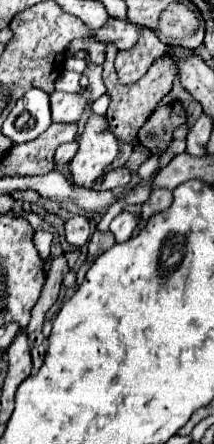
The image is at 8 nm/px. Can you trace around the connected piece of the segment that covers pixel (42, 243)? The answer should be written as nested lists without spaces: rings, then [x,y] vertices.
[[[35,231],[35,247],[43,259],[43,265],[47,263],[49,259],[49,249],[51,249],[51,241],[53,241],[53,235],[47,233],[47,231]]]

